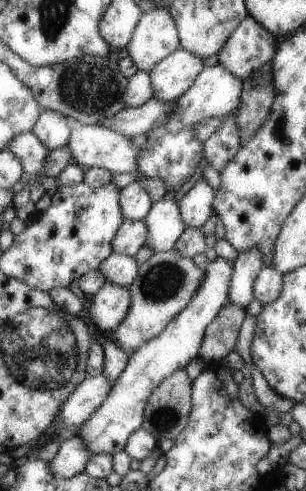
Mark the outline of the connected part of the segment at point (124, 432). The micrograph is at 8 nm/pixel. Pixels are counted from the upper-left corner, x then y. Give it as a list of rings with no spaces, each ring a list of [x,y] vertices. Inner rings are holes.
[[[217,257],[210,262],[204,275],[204,281],[196,289],[196,293],[188,305],[164,328],[164,331],[140,345],[128,361],[120,377],[111,387],[104,403],[92,413],[84,423],[78,426],[78,435],[84,445],[93,454],[108,453],[114,455],[124,450],[128,437],[138,429],[143,422],[143,413],[152,391],[160,385],[174,371],[186,368],[194,358],[199,357],[200,346],[204,339],[206,328],[218,312],[228,301],[228,289],[232,281],[234,263],[227,259]]]

